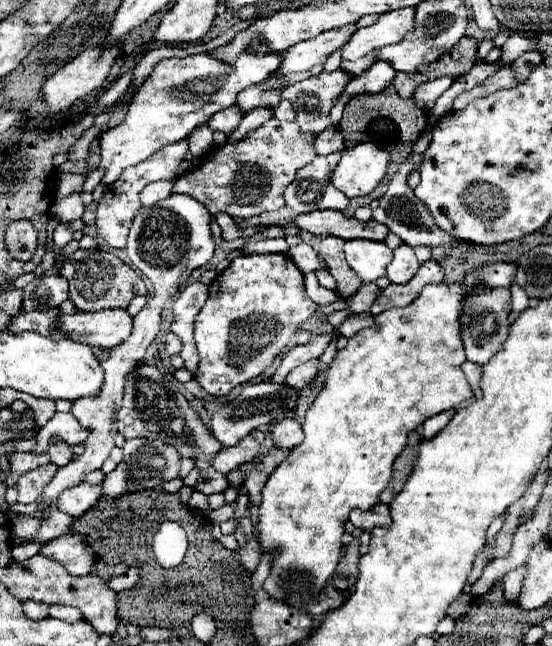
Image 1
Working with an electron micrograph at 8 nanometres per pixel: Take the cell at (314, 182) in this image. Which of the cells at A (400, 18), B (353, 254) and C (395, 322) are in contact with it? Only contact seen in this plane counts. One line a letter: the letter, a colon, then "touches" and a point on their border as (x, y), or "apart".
A: apart
B: apart
C: apart

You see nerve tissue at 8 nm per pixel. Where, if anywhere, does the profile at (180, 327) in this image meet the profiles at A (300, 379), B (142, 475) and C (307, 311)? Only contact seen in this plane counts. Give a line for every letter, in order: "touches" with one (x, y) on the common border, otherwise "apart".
A: apart
B: apart
C: touches (203, 304)

